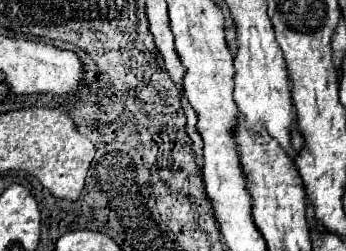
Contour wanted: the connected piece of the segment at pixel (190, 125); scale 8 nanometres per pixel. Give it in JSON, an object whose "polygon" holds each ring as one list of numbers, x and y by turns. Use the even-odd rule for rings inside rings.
{"polygon":[[182,93,182,105,184,105,184,111,186,111,186,117,188,117,188,123,186,123,186,131,188,131,188,135,192,137,192,141,194,141,194,151,196,151,196,161,198,161,198,165,202,167,202,137,200,137,200,133,196,131,196,113,194,113,194,109,190,107,190,103,186,101,186,97,184,97,184,93]]}

